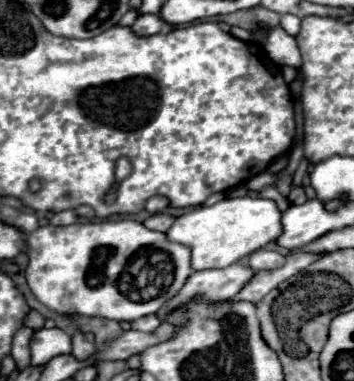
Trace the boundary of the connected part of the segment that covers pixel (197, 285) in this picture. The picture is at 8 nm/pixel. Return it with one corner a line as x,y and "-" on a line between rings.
230,265
224,269
206,269
206,271
196,271
194,275
190,275
190,279
186,281
186,287
182,287
182,291
170,299
170,303
166,303
158,313
164,315
166,309
198,297
198,299
232,299
250,279
254,277
254,271
246,265

